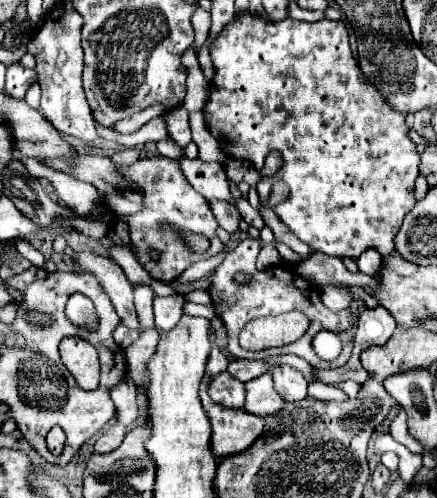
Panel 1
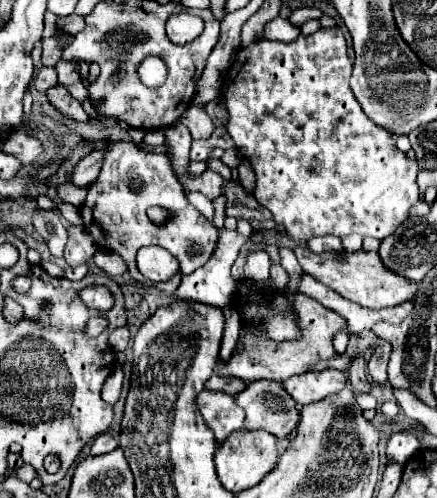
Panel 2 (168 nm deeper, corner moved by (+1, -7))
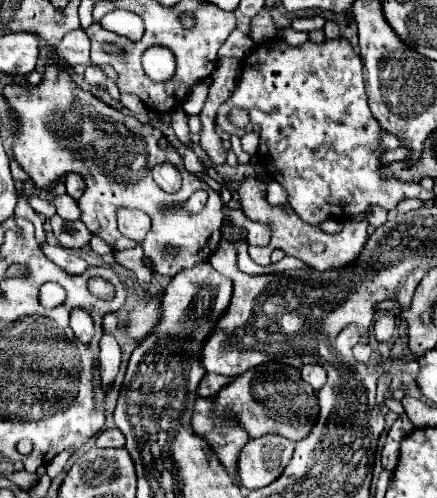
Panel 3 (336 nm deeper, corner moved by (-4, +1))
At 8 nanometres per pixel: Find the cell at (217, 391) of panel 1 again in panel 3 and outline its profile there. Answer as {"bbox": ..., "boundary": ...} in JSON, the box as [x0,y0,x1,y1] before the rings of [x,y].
{"bbox":[192,398,248,482],"boundary":[[[208,398],[196,400],[192,428],[210,444],[210,448],[214,448],[218,460],[222,460],[222,466],[230,472],[230,478],[238,482],[238,452],[248,442],[248,432],[234,420],[210,418],[210,408],[212,404]]]}

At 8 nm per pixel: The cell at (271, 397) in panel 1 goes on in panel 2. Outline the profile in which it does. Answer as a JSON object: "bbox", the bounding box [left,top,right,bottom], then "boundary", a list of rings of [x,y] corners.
{"bbox":[235,380,299,438],"boundary":[[[255,380],[235,396],[245,410],[245,430],[265,430],[277,438],[287,438],[299,422],[299,408],[279,382]]]}

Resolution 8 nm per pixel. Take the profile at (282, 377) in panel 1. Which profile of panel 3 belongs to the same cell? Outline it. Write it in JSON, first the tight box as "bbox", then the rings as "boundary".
{"bbox":[302,364,326,390],"boundary":[[[306,364],[306,366],[302,368],[302,378],[304,378],[308,384],[312,384],[314,390],[318,390],[318,388],[322,388],[322,384],[326,382],[326,370],[324,370],[322,364]]]}

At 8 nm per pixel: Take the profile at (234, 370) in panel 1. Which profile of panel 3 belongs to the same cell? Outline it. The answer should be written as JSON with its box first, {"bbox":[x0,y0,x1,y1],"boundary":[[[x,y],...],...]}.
{"bbox":[198,374,230,398],"boundary":[[[206,374],[202,378],[202,384],[198,384],[198,396],[200,398],[210,398],[214,394],[220,392],[222,386],[226,386],[230,380],[226,376],[220,376],[220,374]]]}

